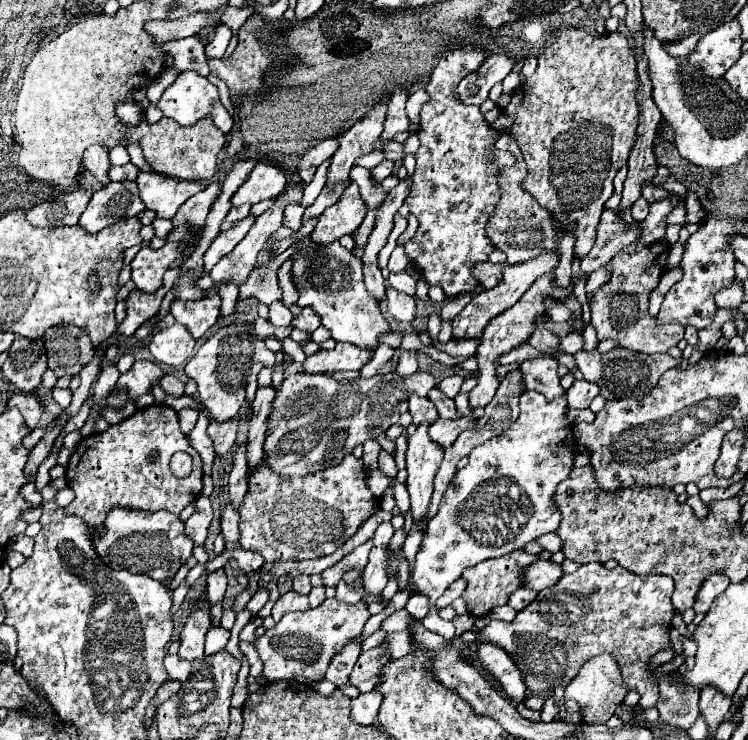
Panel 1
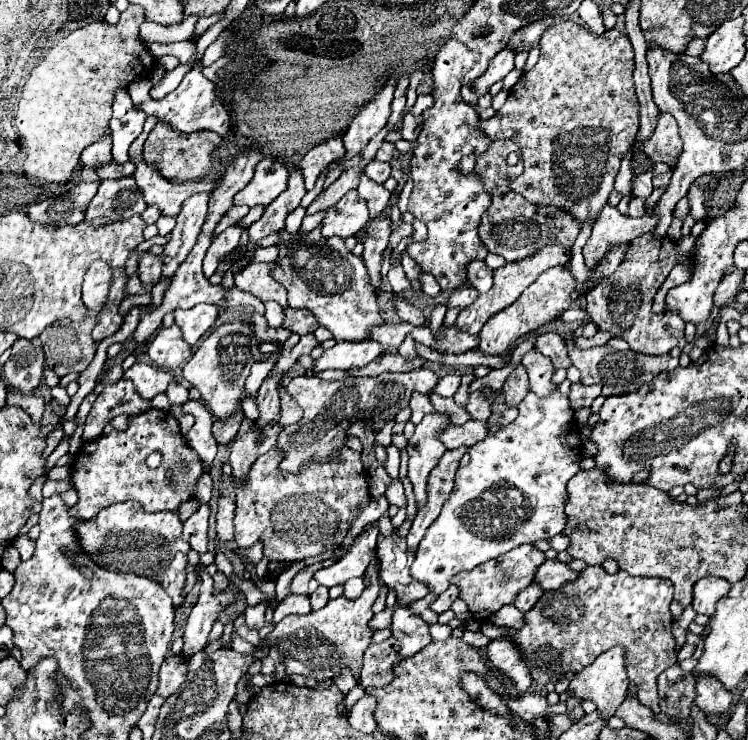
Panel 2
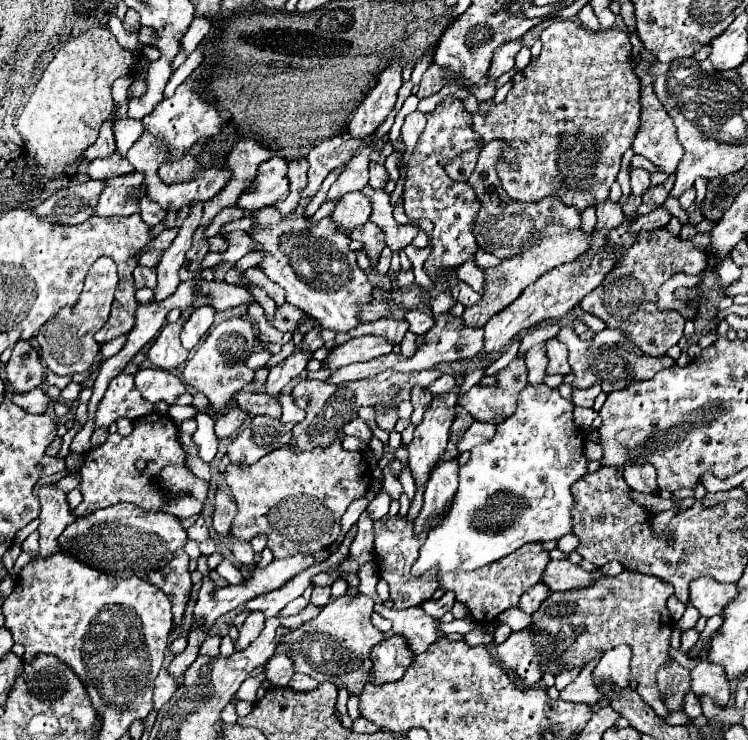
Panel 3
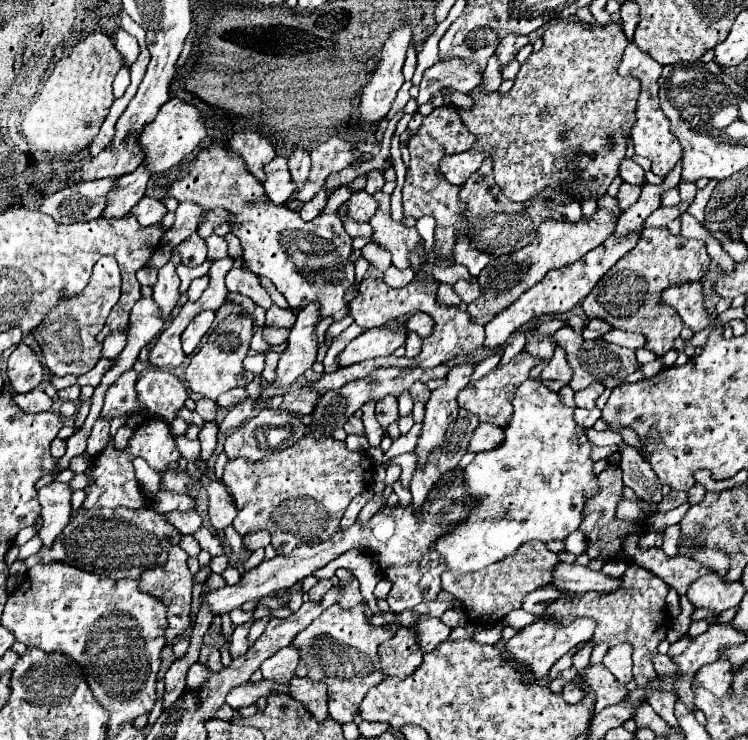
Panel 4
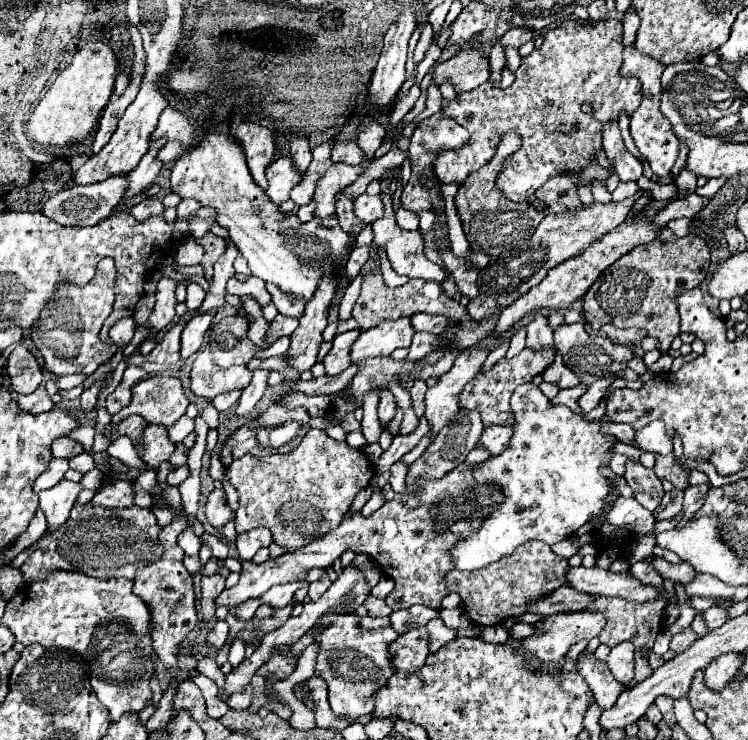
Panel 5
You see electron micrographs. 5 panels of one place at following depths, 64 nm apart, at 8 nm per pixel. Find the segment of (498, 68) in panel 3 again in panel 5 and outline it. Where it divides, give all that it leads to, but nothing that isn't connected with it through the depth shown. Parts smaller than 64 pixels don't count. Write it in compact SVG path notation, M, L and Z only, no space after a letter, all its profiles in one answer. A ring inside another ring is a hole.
M510 28L504 36L502 36L502 40L500 40L500 44L502 44L502 48L520 48L522 44L526 44L528 40L532 40L532 30L528 30L528 28Z

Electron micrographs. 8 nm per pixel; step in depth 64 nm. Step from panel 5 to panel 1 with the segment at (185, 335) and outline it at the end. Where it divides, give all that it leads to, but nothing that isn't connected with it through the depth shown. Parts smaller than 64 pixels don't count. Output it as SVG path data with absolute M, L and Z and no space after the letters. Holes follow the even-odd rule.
M210 288L206 290L206 296L200 300L188 300L188 302L174 300L170 304L170 314L176 318L176 322L184 324L194 338L200 338L220 318L220 304L222 298L218 290Z

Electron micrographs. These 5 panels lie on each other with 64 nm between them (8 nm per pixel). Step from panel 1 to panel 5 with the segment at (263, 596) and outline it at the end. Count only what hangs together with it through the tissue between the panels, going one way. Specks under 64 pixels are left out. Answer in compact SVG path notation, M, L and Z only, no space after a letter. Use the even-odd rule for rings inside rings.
M234 638L232 646L230 646L230 654L228 654L228 662L232 664L232 668L236 668L242 662L242 658L244 658L244 646L246 644L240 638Z

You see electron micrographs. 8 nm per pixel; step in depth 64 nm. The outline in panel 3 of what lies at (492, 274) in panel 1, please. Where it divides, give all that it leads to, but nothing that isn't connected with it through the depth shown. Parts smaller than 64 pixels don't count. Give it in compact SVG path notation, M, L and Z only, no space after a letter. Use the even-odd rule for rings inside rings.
M468 260L468 262L464 262L462 268L458 268L456 272L458 272L456 278L460 278L460 280L466 282L466 284L470 284L476 292L482 294L484 286L486 286L486 280L484 280L484 268L480 268L474 260Z

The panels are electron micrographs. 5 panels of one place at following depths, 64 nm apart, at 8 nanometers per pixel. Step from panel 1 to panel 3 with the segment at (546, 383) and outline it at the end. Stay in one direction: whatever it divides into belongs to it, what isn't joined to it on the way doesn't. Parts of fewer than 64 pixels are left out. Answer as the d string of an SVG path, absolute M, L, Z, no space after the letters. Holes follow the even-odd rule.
M538 344L534 348L530 348L524 356L524 362L528 366L528 384L532 386L540 386L544 384L546 378L546 366L548 366L548 358L544 352L544 344Z

